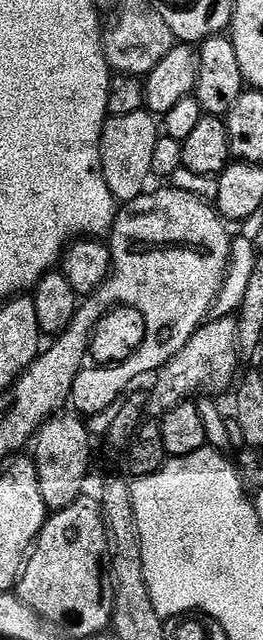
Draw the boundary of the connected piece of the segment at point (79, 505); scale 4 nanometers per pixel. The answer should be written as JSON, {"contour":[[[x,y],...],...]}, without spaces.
{"contour":[[[75,498],[73,501],[57,508],[47,518],[34,546],[23,566],[20,576],[20,587],[25,589],[30,599],[38,607],[53,614],[61,612],[77,612],[78,621],[98,621],[103,615],[98,612],[98,594],[104,590],[104,560],[107,558],[106,550],[106,521],[97,498]]]}

